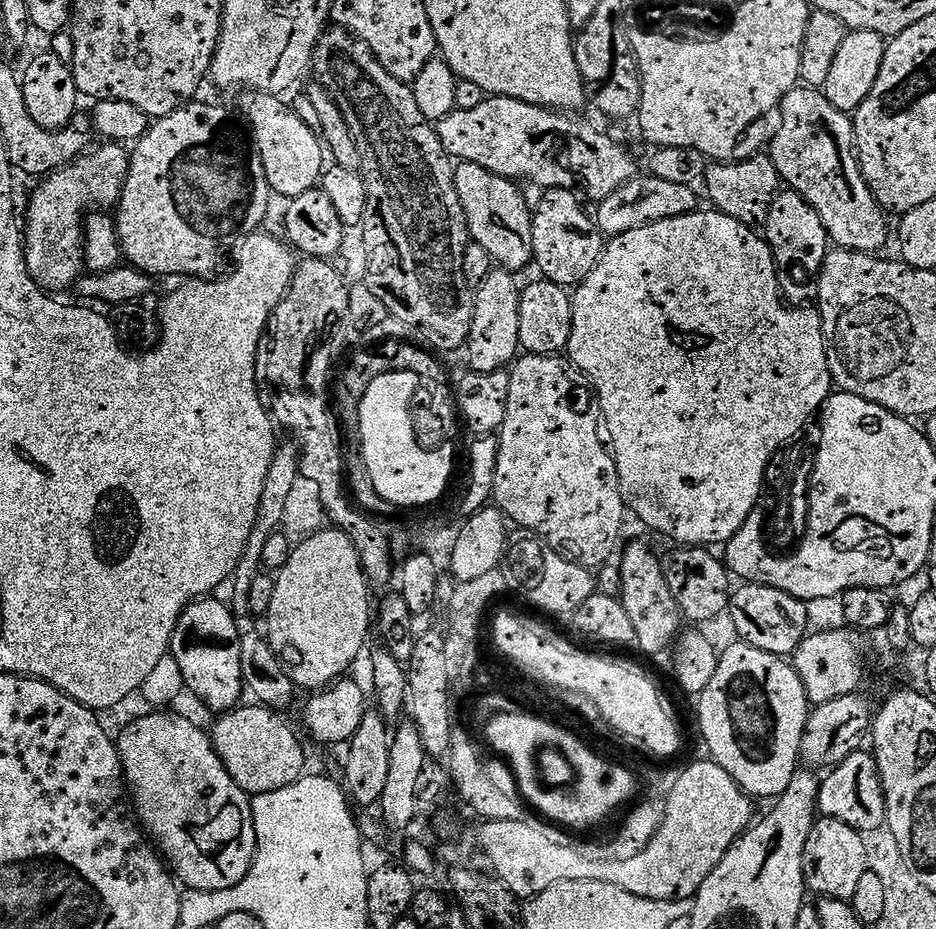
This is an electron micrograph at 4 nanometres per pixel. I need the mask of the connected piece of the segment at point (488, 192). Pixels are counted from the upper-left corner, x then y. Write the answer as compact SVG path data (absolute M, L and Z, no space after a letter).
M461 163L456 168L458 197L462 200L472 231L472 239L480 244L497 265L519 274L534 260L532 249L533 209L524 201L517 185L506 176L499 176L477 164Z

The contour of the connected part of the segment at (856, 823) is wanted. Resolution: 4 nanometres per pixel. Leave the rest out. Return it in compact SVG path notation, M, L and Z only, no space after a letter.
M861 750L852 753L849 758L835 767L821 783L817 807L829 819L846 822L858 829L861 834L876 832L887 823L887 803L884 785L881 782L879 768L873 753Z

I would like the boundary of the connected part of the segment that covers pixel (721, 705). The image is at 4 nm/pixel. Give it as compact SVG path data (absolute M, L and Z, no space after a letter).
M743 642L735 643L736 644L730 645L725 652L723 650L719 653L717 672L714 674L710 684L706 686L704 692L698 696L698 702L700 702L700 732L704 735L711 759L715 760L718 766L722 766L722 770L726 770L726 774L730 774L738 782L738 786L744 789L749 796L753 798L759 798L759 796L779 798L783 796L784 793L788 791L790 785L792 785L792 779L796 776L798 765L801 763L801 744L810 715L810 701L808 699L807 690L804 688L802 678L787 659L770 654L766 650L753 648L751 644Z

